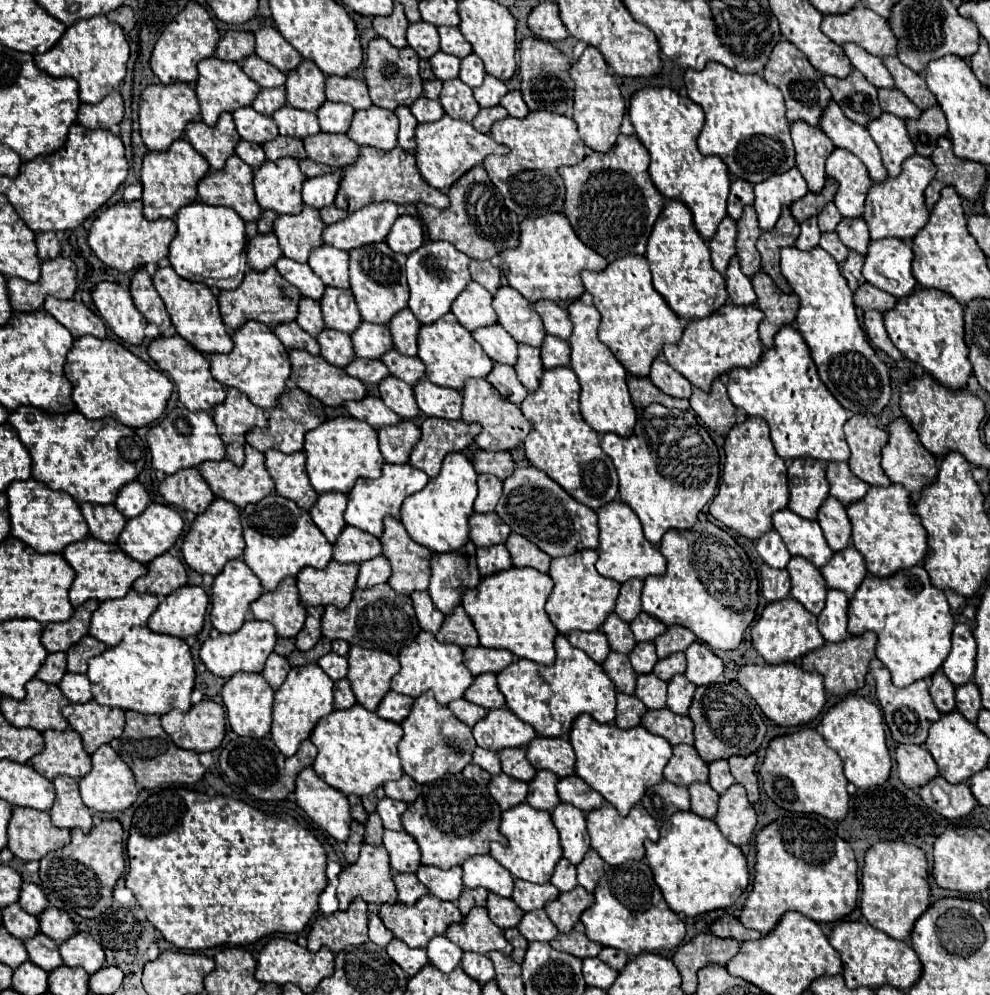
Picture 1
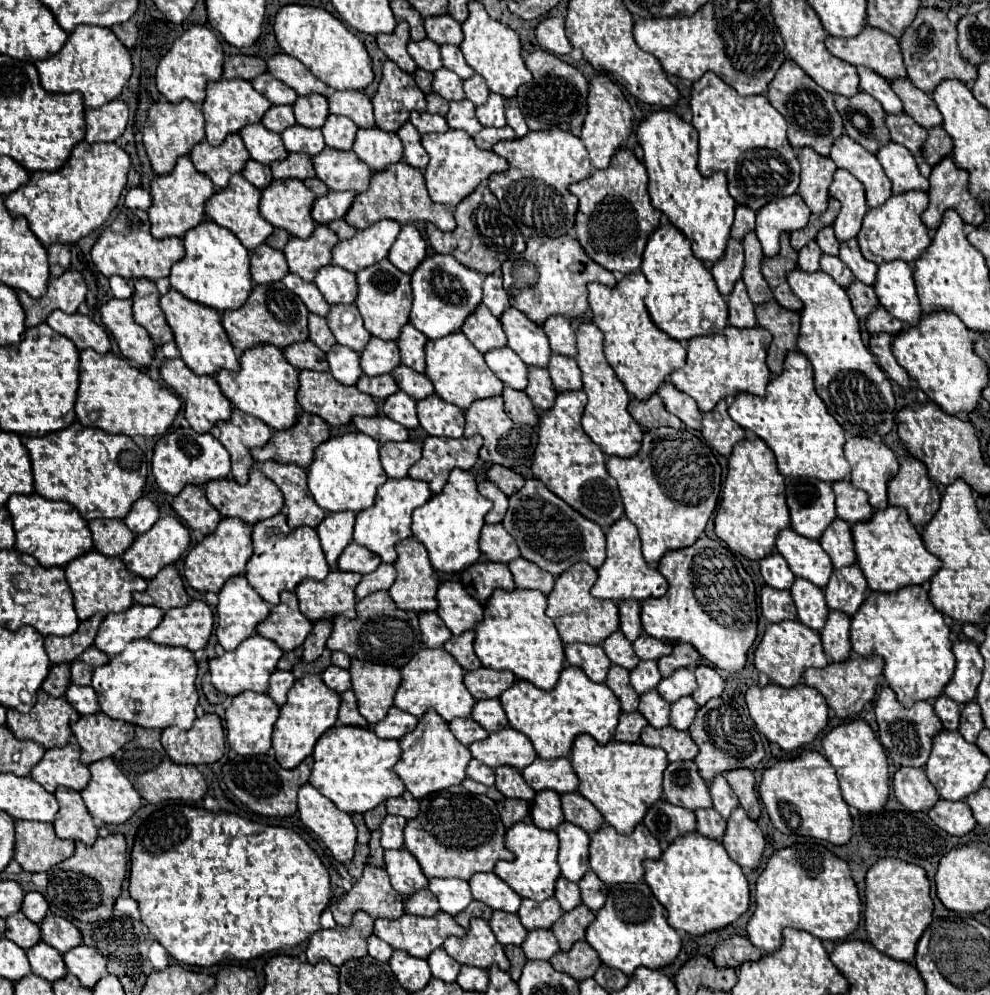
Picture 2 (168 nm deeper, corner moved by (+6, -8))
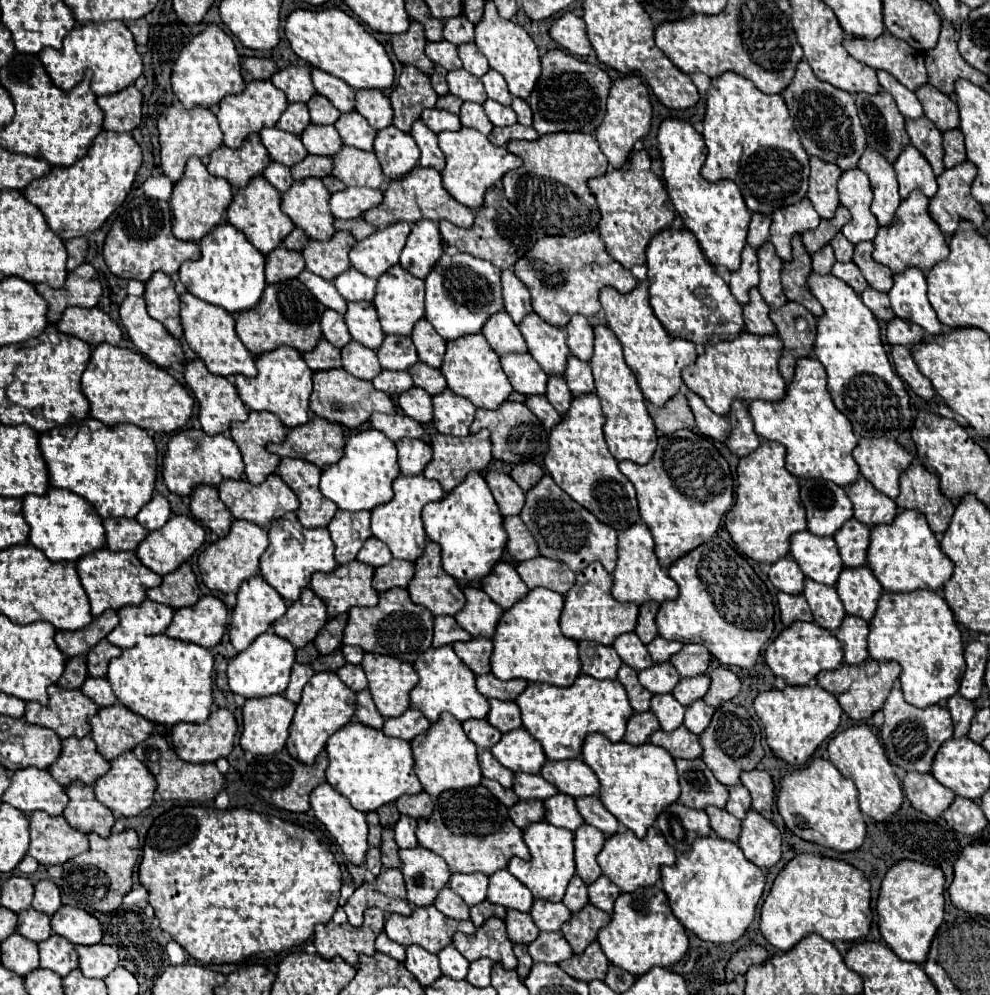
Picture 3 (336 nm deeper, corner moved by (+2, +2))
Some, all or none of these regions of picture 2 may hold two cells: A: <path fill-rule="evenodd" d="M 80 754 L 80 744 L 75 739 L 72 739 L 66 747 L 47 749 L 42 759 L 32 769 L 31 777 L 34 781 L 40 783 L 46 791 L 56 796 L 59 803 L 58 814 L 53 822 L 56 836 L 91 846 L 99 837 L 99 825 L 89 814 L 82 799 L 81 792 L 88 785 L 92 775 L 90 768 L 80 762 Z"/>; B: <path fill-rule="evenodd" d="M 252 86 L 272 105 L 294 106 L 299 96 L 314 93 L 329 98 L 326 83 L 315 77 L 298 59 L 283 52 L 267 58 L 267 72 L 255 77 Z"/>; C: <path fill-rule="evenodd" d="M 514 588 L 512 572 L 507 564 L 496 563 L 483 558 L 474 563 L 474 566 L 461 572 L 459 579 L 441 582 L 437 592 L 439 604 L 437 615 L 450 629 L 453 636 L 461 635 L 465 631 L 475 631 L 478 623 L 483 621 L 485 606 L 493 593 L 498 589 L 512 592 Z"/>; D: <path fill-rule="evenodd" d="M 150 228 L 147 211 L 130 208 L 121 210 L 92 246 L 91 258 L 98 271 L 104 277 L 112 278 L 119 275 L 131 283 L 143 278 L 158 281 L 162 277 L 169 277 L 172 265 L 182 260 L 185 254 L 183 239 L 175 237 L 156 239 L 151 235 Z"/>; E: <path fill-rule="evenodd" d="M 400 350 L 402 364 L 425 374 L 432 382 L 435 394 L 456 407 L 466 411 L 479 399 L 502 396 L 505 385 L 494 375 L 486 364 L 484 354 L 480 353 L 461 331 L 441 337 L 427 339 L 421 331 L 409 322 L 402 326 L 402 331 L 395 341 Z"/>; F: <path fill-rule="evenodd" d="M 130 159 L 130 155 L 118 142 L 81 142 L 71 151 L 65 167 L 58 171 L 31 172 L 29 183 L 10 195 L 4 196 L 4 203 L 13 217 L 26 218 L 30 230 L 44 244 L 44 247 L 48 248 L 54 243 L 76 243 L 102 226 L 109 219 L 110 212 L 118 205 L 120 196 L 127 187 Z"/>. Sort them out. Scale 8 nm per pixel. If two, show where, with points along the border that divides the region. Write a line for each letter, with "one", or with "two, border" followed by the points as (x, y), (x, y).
A: two, border (80, 792), (60, 786), (53, 794)
B: two, border (267, 72), (285, 82), (299, 95)
C: two, border (459, 578), (465, 590), (484, 606)
D: one
E: two, border (429, 340), (424, 348), (425, 373)
F: one

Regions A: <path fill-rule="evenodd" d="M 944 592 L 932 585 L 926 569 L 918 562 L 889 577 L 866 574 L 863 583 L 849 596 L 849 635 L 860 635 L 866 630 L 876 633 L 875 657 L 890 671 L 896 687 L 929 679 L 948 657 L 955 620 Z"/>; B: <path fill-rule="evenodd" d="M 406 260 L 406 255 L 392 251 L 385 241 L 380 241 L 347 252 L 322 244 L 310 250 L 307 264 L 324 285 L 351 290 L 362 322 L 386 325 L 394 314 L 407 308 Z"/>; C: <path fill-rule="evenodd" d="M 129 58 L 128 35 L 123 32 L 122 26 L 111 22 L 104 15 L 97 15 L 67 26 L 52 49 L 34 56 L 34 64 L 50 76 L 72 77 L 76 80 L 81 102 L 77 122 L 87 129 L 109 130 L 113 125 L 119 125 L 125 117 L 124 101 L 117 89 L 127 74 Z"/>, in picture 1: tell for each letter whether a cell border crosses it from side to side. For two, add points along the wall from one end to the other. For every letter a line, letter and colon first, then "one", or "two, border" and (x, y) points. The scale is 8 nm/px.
A: one
B: two, border (347, 251), (348, 270), (349, 288)
C: two, border (116, 90), (110, 90), (97, 102), (81, 102)

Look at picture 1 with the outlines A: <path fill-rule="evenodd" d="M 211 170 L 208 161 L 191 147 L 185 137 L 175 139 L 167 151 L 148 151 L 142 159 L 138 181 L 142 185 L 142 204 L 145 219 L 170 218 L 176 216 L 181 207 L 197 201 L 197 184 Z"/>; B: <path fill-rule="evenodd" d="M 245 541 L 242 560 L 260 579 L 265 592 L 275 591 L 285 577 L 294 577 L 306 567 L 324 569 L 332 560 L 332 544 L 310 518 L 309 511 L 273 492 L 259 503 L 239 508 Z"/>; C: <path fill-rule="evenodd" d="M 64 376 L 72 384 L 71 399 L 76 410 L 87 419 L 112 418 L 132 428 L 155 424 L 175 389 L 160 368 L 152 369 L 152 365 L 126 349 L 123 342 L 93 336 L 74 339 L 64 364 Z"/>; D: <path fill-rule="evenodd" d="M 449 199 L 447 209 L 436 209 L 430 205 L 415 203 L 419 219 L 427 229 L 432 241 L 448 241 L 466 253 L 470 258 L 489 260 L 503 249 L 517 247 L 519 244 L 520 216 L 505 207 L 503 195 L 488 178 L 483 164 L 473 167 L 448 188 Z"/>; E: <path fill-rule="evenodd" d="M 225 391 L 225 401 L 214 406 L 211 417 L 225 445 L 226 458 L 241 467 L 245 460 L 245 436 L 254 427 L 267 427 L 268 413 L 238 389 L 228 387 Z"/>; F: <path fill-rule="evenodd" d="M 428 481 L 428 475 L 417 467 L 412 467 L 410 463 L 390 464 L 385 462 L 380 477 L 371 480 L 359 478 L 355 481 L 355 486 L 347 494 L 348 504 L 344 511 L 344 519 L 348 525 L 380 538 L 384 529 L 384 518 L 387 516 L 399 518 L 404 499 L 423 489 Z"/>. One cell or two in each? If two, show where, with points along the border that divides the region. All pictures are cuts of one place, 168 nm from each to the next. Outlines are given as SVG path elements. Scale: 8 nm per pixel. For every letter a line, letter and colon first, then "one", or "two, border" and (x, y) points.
A: one
B: one
C: one
D: one
E: one
F: one

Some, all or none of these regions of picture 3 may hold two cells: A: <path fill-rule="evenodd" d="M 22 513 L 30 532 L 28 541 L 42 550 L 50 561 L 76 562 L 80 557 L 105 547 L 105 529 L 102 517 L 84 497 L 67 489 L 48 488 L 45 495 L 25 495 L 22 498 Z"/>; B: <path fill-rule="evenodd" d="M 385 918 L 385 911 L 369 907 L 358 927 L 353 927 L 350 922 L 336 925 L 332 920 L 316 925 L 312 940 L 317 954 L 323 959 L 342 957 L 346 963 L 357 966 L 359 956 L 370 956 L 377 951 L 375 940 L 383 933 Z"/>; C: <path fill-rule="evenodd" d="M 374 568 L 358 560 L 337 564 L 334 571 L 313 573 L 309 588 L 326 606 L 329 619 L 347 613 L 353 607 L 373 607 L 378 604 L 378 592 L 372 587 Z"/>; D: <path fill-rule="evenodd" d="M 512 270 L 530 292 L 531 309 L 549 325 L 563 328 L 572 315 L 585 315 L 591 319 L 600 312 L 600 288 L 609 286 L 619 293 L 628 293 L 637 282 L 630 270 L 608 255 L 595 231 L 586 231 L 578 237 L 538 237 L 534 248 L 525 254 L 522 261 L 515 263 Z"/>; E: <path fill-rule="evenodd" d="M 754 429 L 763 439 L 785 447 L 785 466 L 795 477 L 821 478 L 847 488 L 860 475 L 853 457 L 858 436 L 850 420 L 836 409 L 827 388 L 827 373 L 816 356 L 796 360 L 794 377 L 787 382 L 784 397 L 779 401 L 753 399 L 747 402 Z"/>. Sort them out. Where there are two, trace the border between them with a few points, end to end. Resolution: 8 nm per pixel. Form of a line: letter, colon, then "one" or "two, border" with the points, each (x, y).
A: one
B: one
C: one
D: one
E: one

